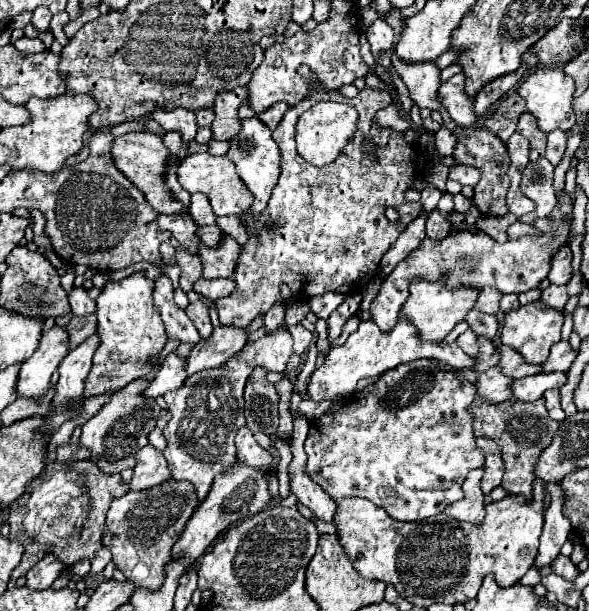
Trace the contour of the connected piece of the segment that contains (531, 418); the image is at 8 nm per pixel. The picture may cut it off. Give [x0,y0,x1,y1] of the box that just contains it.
[468,399,558,501]

